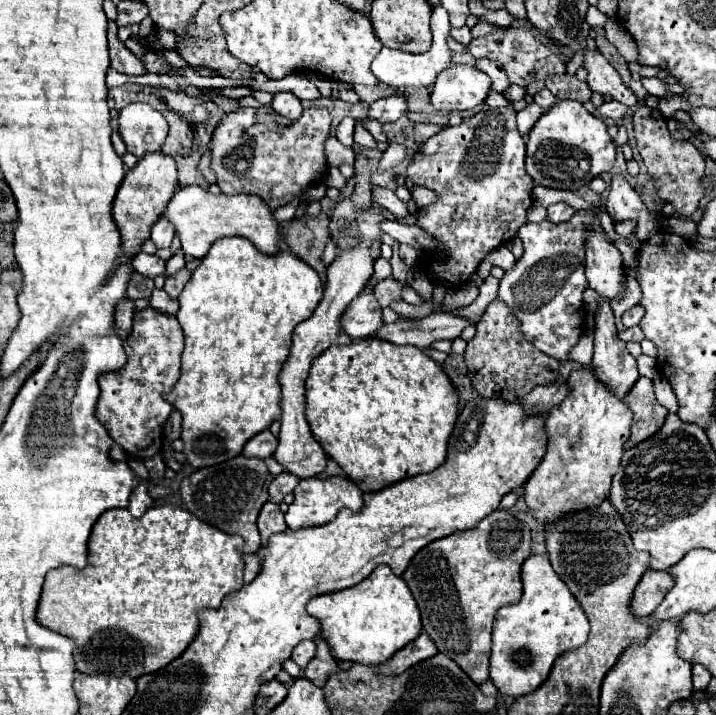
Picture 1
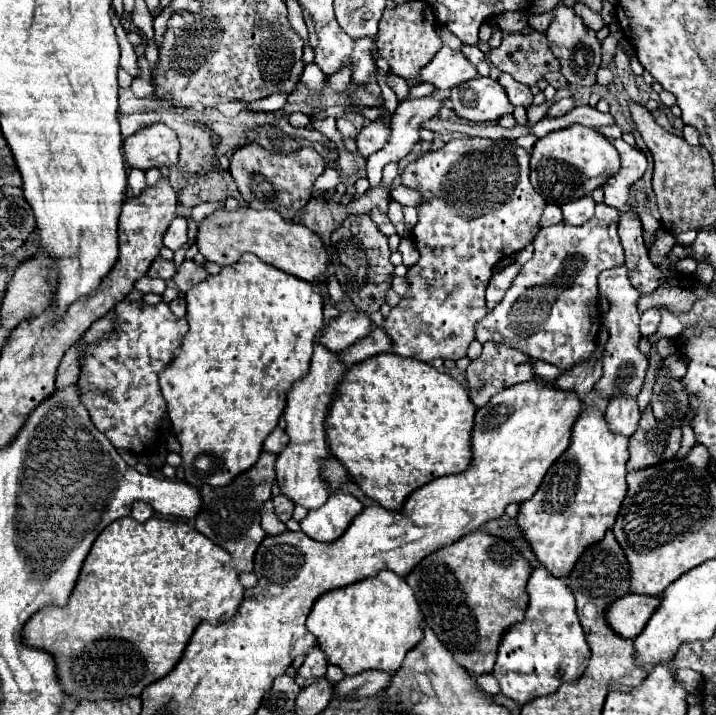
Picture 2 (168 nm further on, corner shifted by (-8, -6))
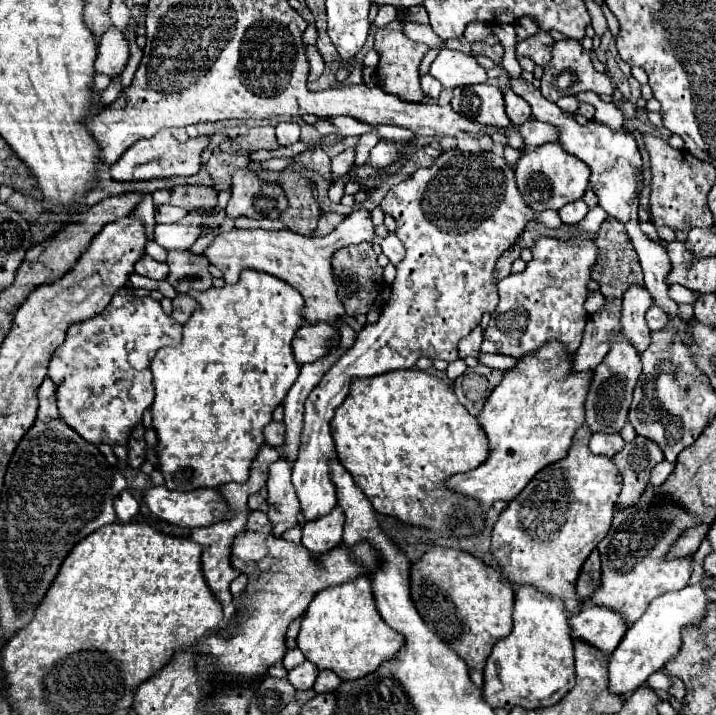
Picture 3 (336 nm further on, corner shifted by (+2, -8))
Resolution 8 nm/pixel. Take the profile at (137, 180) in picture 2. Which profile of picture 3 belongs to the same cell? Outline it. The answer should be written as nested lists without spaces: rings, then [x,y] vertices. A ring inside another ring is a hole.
[[[146,192],[146,194],[142,194],[142,200],[140,200],[140,204],[134,208],[134,214],[136,216],[142,216],[142,222],[144,222],[144,226],[146,226],[146,236],[152,240],[152,230],[154,230],[154,224],[156,224],[156,220],[154,220],[154,204],[152,204],[152,196]]]

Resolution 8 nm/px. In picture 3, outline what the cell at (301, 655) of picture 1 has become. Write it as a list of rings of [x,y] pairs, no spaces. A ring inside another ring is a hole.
[[[304,662],[288,672],[288,682],[292,682],[296,690],[310,690],[314,686],[316,676],[318,676],[318,668],[312,662]]]

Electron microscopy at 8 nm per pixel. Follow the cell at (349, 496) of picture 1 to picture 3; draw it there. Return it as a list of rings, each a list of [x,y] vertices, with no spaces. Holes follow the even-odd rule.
[[[336,506],[324,518],[310,520],[302,526],[302,544],[312,554],[324,554],[342,542],[342,526],[344,526],[344,514],[342,508]]]

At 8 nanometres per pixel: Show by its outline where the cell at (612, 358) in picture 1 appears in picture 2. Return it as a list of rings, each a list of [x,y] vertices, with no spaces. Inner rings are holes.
[[[622,396],[610,400],[606,410],[606,422],[612,432],[630,438],[638,428],[638,420],[640,420],[640,410],[636,400],[628,400]]]

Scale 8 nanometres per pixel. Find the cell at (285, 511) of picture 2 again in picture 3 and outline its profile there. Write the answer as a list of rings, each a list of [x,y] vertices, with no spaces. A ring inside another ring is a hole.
[[[256,510],[256,512],[250,514],[246,528],[248,528],[248,530],[254,530],[254,532],[264,532],[264,534],[268,534],[268,532],[272,532],[272,522],[270,522],[270,518],[268,518],[266,512]]]

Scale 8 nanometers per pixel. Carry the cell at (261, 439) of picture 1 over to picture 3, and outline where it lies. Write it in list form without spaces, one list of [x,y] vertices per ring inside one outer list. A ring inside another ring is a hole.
[[[270,422],[264,428],[264,442],[276,450],[280,450],[284,446],[284,426],[282,422]]]

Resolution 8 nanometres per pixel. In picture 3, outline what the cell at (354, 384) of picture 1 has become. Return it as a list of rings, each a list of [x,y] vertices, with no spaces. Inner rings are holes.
[[[418,368],[392,370],[374,378],[356,378],[350,384],[350,394],[336,408],[330,426],[340,464],[352,474],[376,512],[412,526],[432,528],[442,532],[442,536],[470,536],[482,530],[486,516],[480,512],[478,504],[472,498],[462,498],[462,510],[456,510],[460,496],[442,488],[442,480],[480,466],[488,456],[488,442],[482,426],[458,402],[448,382]]]

